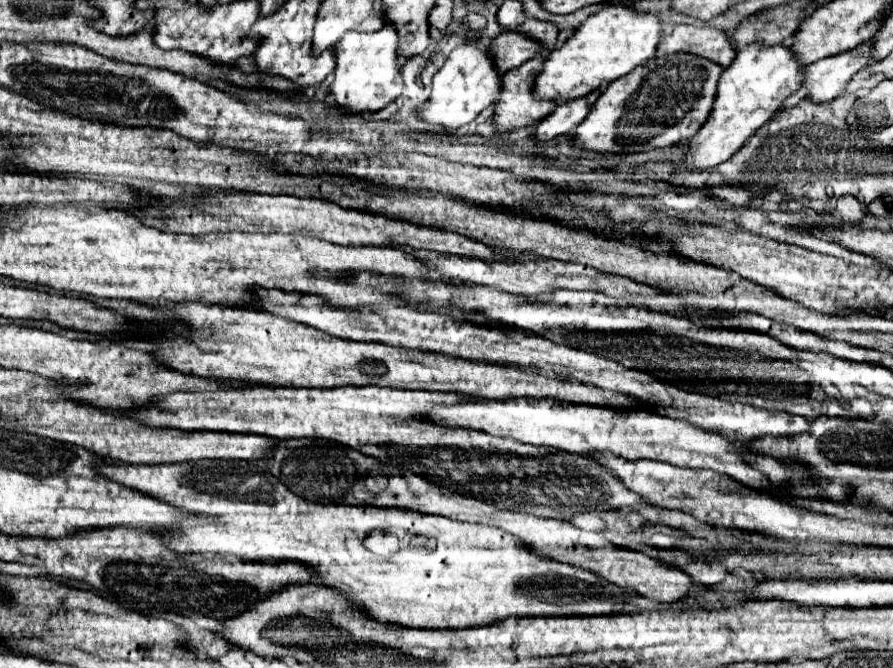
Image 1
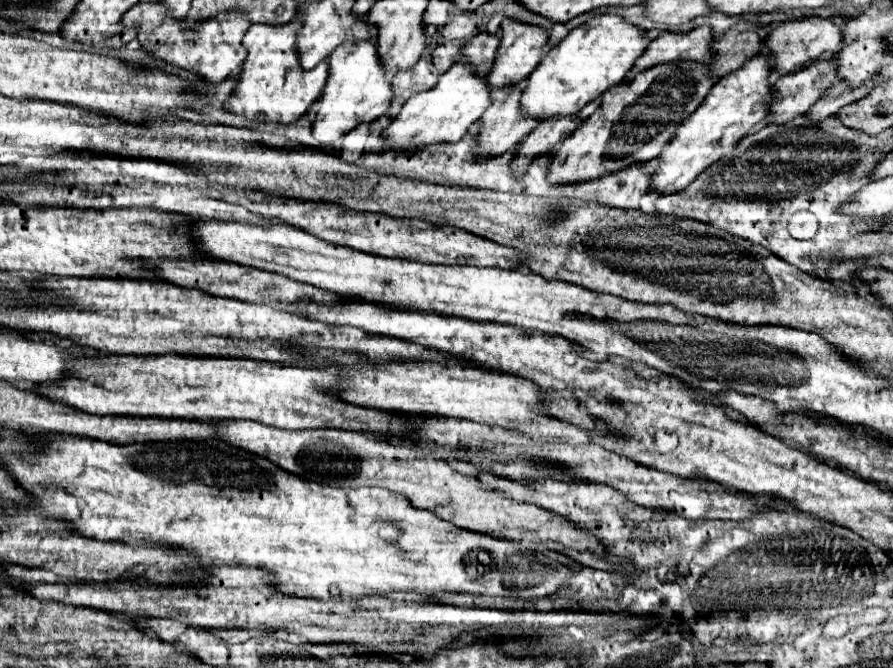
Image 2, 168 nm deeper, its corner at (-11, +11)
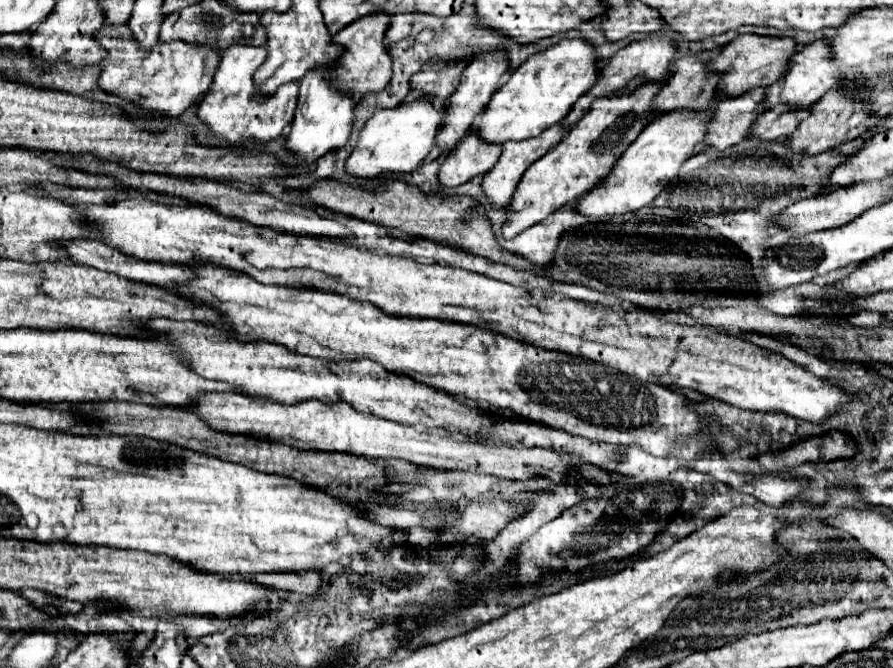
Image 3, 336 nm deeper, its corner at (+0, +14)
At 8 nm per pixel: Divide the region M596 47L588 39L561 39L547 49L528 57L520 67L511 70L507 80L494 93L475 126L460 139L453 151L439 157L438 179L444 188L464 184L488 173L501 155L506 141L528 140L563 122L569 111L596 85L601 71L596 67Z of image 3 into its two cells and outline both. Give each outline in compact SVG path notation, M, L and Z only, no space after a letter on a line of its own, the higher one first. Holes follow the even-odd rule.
M561 39L547 49L528 57L520 67L511 70L507 80L494 93L475 126L479 137L492 144L528 140L563 122L569 111L596 85L601 71L596 67L596 47L588 39Z
M476 126L470 128L453 151L439 157L440 184L444 188L455 188L474 177L484 176L498 161L502 146L482 140Z

